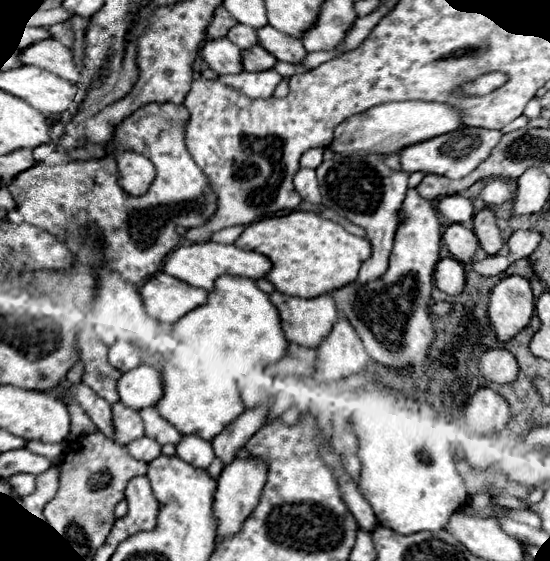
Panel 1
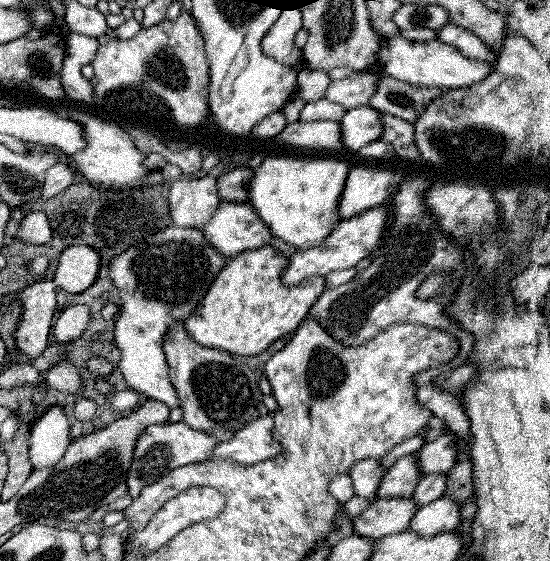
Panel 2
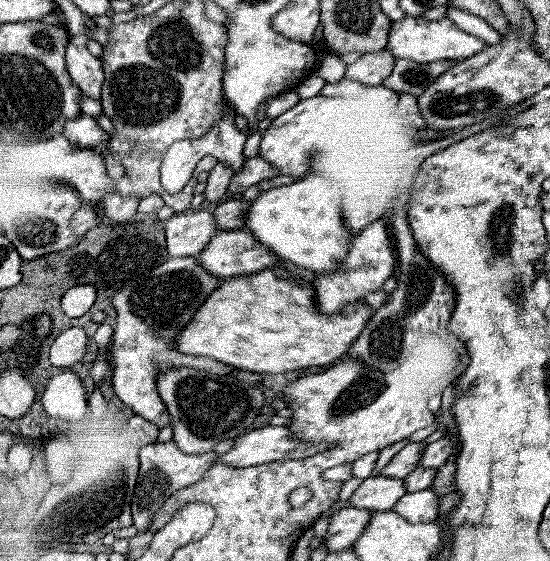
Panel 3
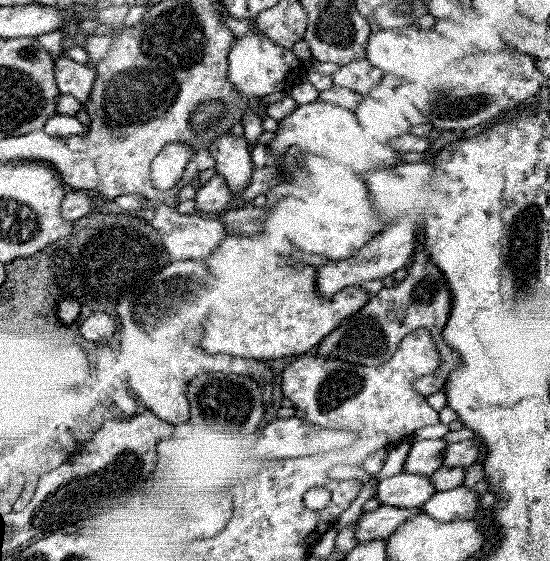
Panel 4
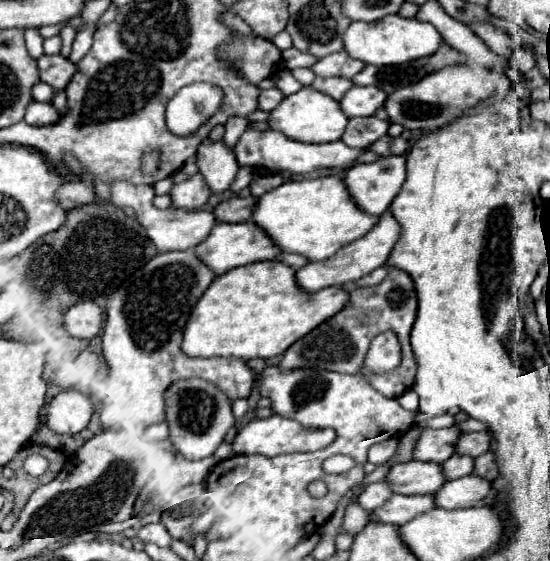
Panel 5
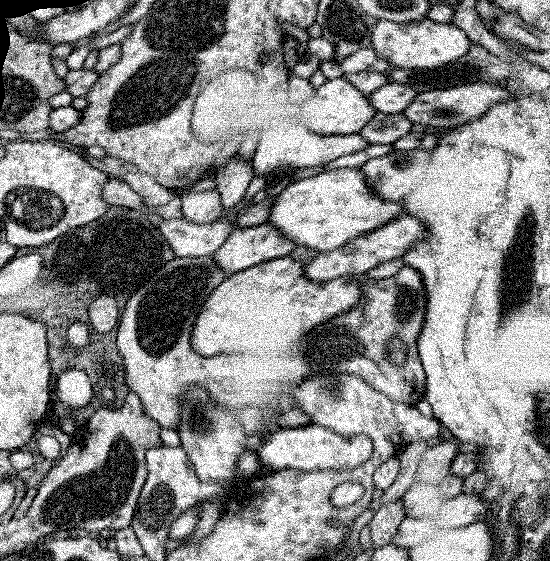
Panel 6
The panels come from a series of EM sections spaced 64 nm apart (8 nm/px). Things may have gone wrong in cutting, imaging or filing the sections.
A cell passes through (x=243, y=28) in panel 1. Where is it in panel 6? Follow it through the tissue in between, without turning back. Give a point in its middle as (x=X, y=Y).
(x=450, y=487)

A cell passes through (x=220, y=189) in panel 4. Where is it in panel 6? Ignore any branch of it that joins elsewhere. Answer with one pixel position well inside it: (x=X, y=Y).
(x=208, y=208)

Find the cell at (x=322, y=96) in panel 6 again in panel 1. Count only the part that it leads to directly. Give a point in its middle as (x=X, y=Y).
(x=196, y=394)

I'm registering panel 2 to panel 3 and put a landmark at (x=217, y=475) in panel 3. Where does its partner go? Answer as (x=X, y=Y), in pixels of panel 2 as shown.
(x=229, y=462)

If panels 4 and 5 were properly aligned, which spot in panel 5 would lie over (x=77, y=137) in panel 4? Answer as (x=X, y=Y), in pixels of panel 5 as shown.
(x=59, y=128)

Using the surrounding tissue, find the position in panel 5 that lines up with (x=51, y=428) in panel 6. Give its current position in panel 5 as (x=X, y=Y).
(x=45, y=446)

